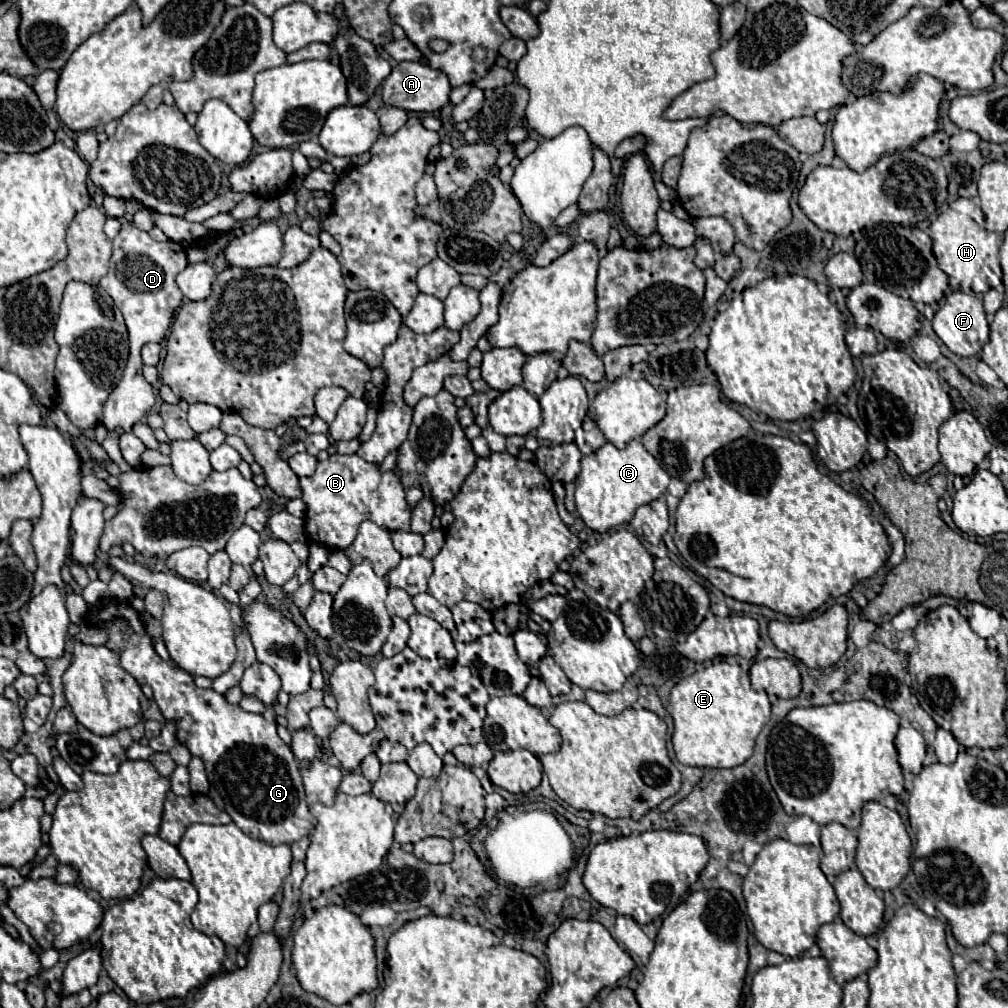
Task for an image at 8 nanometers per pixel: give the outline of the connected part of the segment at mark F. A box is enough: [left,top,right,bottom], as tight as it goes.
[932,291,990,357]

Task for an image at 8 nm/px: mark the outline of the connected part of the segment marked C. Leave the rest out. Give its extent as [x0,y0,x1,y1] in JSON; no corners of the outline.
[576,441,670,533]

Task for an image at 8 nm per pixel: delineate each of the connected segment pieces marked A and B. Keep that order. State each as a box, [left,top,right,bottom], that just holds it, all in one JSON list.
[[382,61,452,113],[300,453,410,551]]

